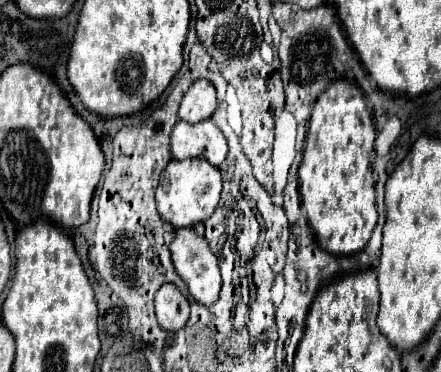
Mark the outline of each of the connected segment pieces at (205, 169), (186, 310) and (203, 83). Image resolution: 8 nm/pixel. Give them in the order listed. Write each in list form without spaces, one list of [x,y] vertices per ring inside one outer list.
[[[172,160],[160,176],[160,184],[156,190],[156,206],[160,216],[174,228],[194,228],[196,224],[206,222],[214,214],[220,202],[220,192],[220,170],[208,164],[208,160]]]
[[[164,284],[156,292],[154,304],[156,304],[158,324],[164,330],[176,332],[186,326],[188,316],[190,316],[190,304],[188,304],[186,296],[174,284]]]
[[[196,80],[184,94],[178,110],[178,118],[188,124],[200,124],[212,118],[216,110],[216,88],[210,80]]]

